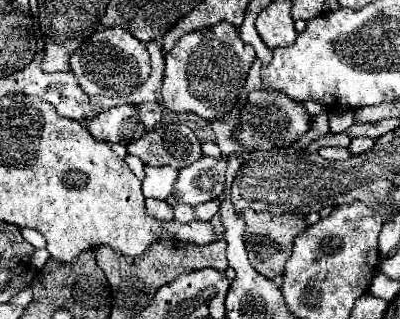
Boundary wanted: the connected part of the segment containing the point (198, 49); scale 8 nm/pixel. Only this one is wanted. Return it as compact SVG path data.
M223 21L209 29L187 33L165 55L165 75L161 85L163 103L167 109L177 113L191 111L203 119L221 117L221 113L225 113L223 93L225 75L229 75L229 79L235 83L235 89L237 85L241 89L253 61L255 61L253 47L241 41L237 29L231 23Z

